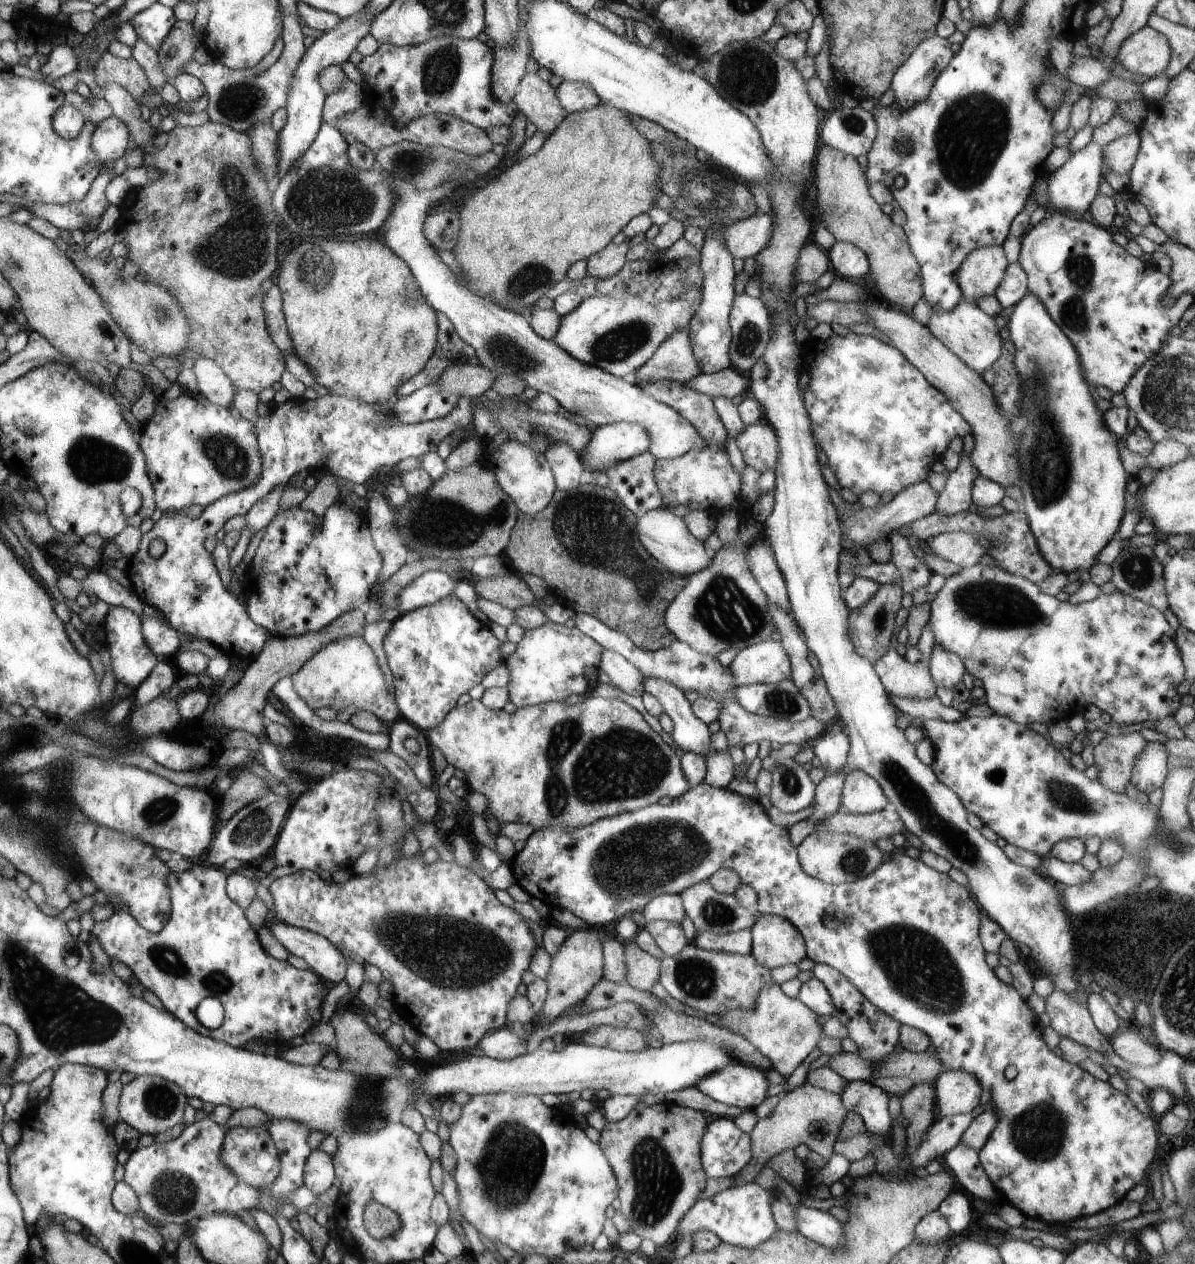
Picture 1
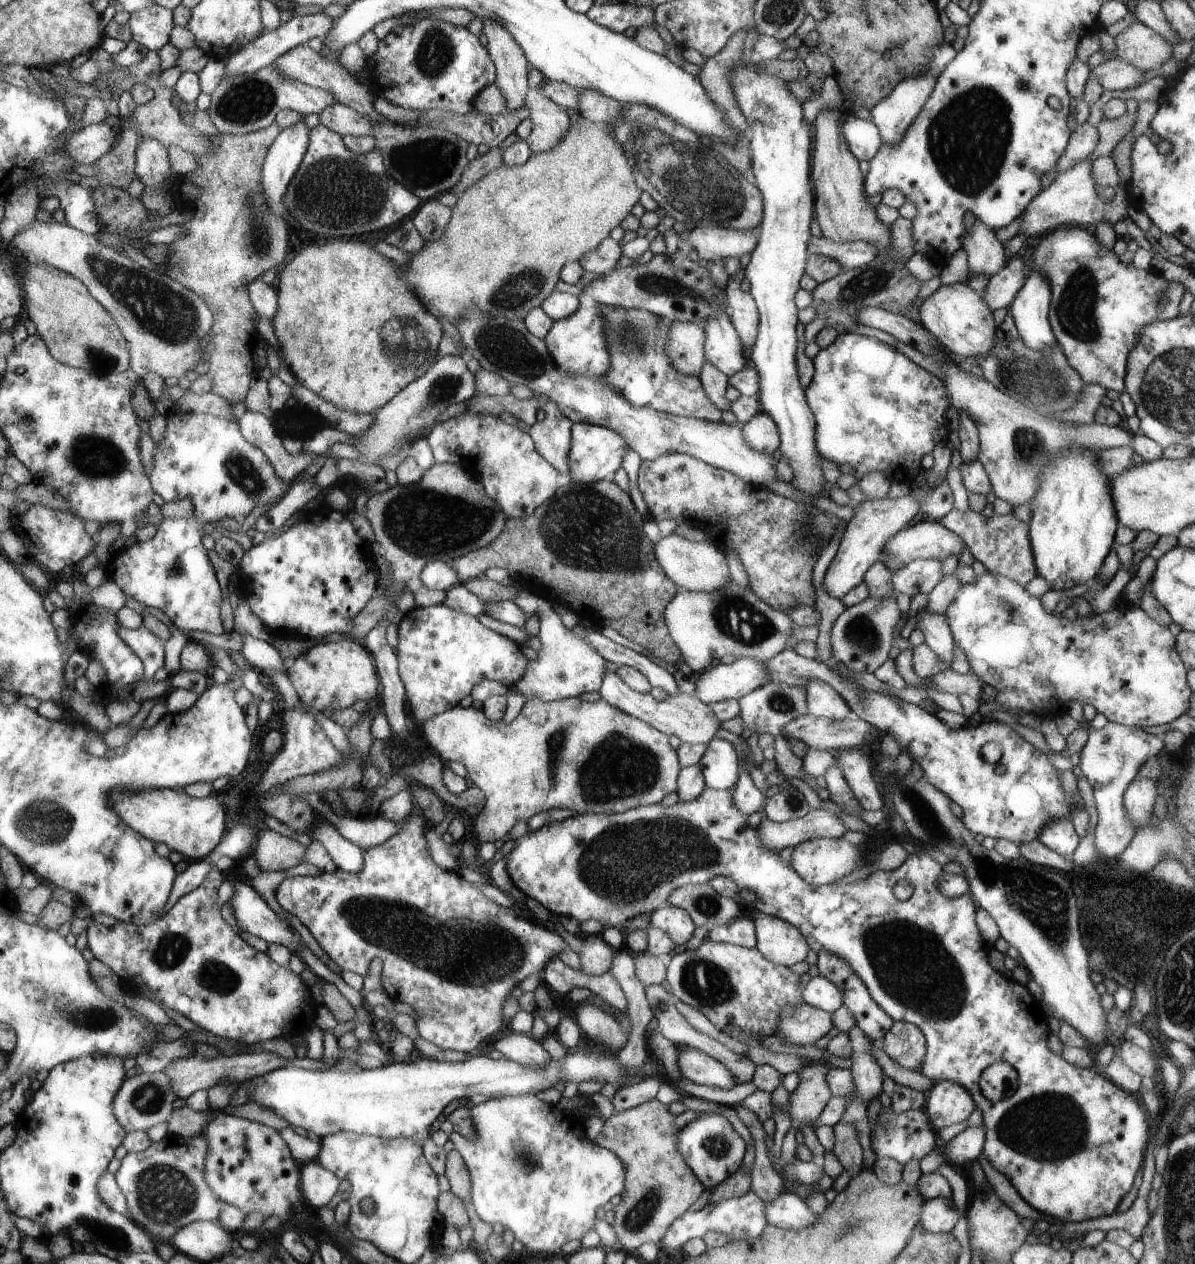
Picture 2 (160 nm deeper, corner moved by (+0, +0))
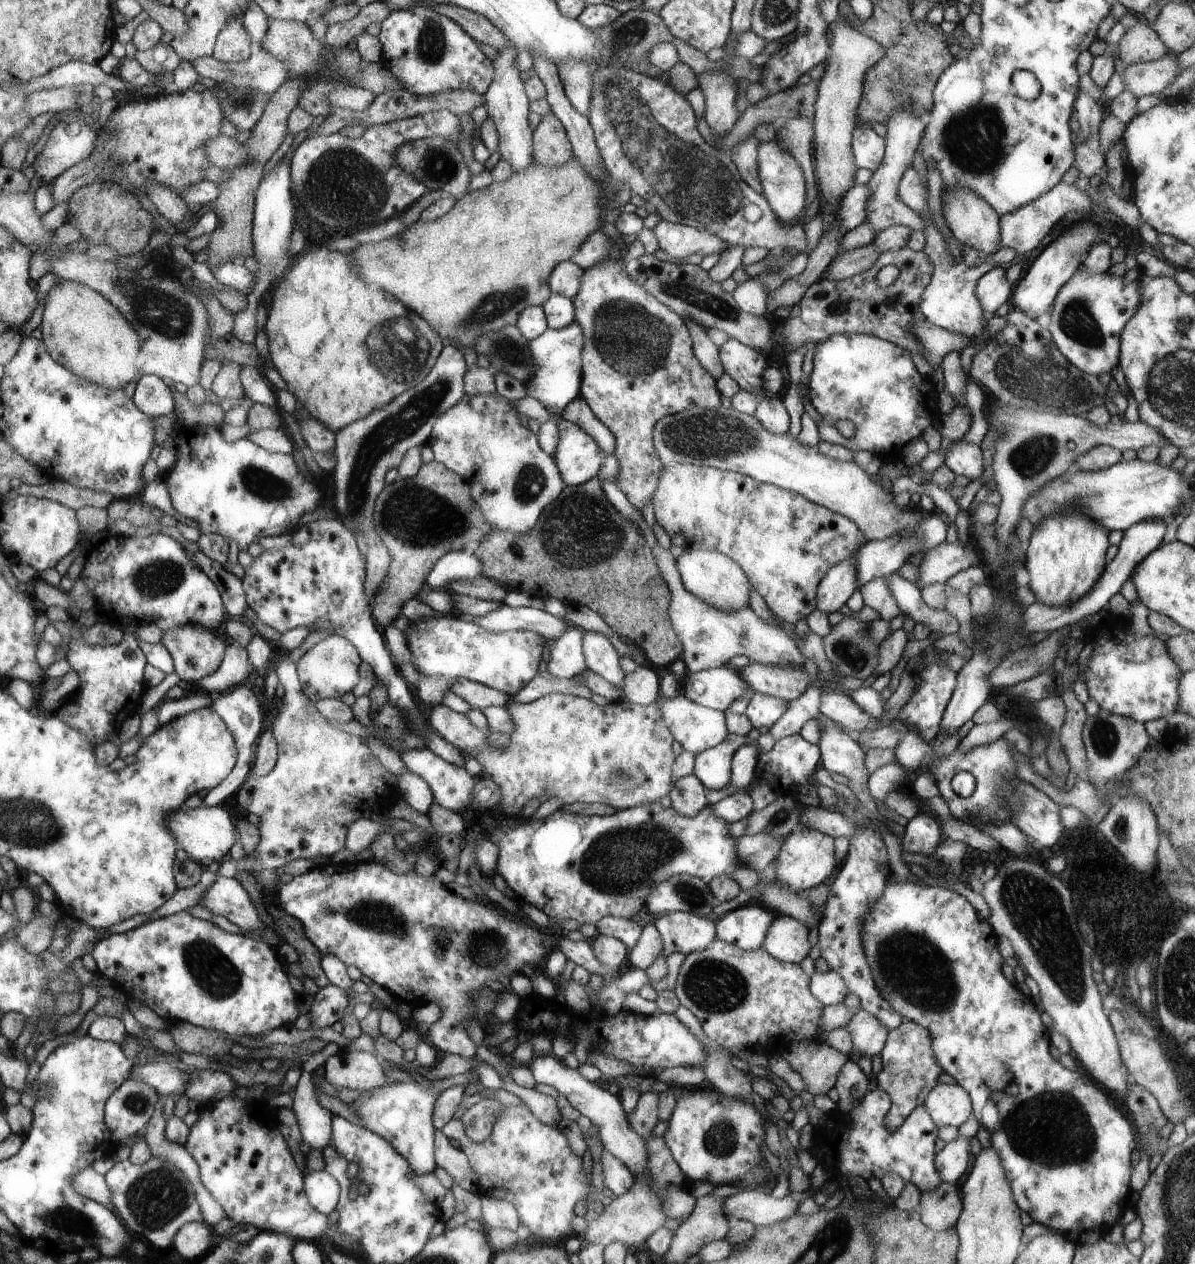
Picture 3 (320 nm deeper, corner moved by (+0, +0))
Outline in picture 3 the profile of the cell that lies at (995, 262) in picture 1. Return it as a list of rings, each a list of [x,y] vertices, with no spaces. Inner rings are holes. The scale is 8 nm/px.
[[[956,188],[941,194],[941,198],[946,226],[960,244],[966,244],[972,250],[978,250],[980,254],[994,254],[1001,248],[1000,217],[990,204],[986,204],[984,198],[978,198],[976,194],[972,194],[972,190],[956,190]]]

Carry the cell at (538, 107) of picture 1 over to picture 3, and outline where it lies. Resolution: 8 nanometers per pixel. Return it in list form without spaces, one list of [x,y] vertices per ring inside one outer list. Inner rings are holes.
[[[552,112],[541,117],[542,121],[533,130],[532,161],[558,168],[572,158],[573,149],[562,122]]]

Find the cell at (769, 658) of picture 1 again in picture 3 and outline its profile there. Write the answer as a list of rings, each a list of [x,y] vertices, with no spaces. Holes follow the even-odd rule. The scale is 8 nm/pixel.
[[[723,665],[688,673],[682,694],[695,704],[725,712],[743,693],[750,692],[749,684],[742,674]]]

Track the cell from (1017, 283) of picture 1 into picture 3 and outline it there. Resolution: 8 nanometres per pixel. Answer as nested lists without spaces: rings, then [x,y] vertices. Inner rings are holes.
[[[995,267],[985,273],[976,284],[976,297],[980,300],[984,313],[994,313],[1002,304],[1011,301],[1013,287],[1006,280],[1005,270]]]

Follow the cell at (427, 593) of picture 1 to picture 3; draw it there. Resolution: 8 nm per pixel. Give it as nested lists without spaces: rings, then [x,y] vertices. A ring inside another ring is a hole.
[[[474,549],[456,550],[441,559],[425,580],[432,589],[446,590],[454,580],[474,579],[482,575],[482,562],[478,562]]]

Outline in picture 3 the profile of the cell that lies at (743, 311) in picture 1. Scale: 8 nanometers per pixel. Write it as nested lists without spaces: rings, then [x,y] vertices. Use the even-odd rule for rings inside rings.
[[[751,277],[731,293],[742,312],[750,316],[767,316],[766,290],[762,286],[764,284],[760,278]]]

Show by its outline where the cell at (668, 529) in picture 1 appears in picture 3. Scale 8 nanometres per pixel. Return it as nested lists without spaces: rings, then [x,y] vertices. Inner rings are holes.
[[[684,547],[684,552],[676,558],[676,567],[684,586],[712,606],[721,607],[722,611],[740,611],[749,606],[751,588],[749,576],[728,555]]]

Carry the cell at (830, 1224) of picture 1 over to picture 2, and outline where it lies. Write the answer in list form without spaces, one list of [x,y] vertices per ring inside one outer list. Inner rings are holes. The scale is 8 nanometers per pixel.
[[[780,1193],[777,1199],[765,1203],[767,1224],[781,1229],[802,1230],[815,1225],[817,1215],[796,1193]]]

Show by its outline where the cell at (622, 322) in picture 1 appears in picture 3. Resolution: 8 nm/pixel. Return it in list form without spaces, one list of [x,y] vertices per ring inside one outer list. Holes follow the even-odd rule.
[[[572,322],[566,328],[547,329],[538,338],[530,341],[530,351],[534,362],[539,365],[536,378],[532,378],[526,392],[538,400],[548,417],[562,415],[566,406],[581,395],[582,378],[584,377],[585,331],[580,324]]]

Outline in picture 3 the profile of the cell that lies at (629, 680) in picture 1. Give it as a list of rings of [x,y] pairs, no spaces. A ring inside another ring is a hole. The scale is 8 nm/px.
[[[641,662],[634,673],[626,674],[623,679],[625,700],[638,705],[650,705],[660,696],[660,672],[652,666]]]

